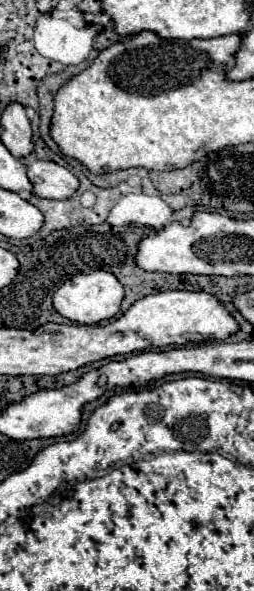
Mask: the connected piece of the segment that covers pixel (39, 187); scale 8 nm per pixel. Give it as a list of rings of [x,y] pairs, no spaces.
[[[35,160],[27,166],[27,176],[33,184],[33,194],[39,198],[67,200],[79,188],[77,176],[55,162]]]

